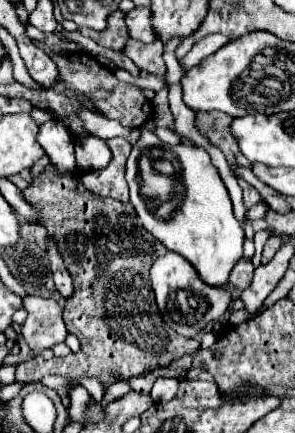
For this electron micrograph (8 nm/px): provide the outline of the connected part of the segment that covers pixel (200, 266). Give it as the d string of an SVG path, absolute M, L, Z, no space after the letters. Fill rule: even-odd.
M140 128L140 138L132 146L132 152L126 162L126 182L130 186L130 202L134 204L136 214L142 220L142 226L152 236L156 236L168 250L184 256L198 270L200 278L206 280L206 284L226 286L232 266L242 256L242 246L244 246L246 236L244 236L244 226L232 214L232 202L230 202L228 190L218 174L218 168L212 164L210 154L202 146L196 146L196 144L166 146L154 132L150 132L148 128ZM150 146L162 146L162 148L170 150L172 154L178 156L178 160L182 164L182 184L186 188L186 194L184 194L182 204L166 220L158 218L154 212L150 212L140 194L138 158L144 152L144 148L150 148Z

